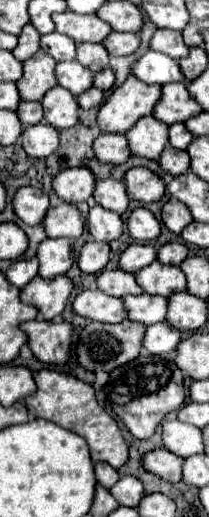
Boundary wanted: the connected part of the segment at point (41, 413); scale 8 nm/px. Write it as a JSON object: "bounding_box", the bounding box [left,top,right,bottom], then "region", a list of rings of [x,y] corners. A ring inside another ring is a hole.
{"bounding_box":[23,370,129,468],"region":[[[55,370],[35,372],[35,382],[37,382],[37,392],[23,400],[33,418],[51,420],[51,422],[83,436],[91,448],[93,462],[107,462],[113,468],[121,468],[127,462],[129,446],[123,440],[121,428],[105,412],[105,408],[99,406],[91,384],[85,384],[71,374],[63,374],[63,372],[55,372]]]}

